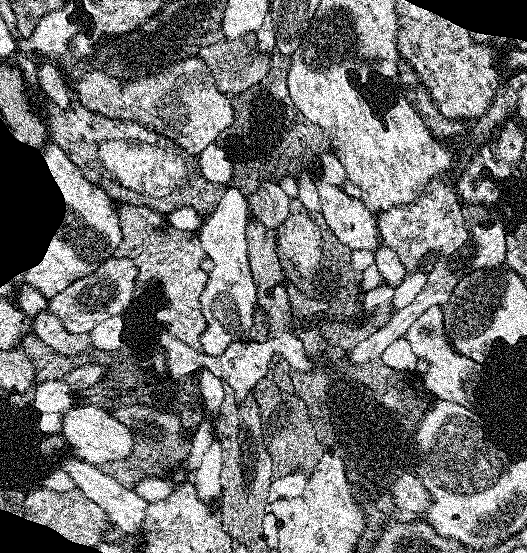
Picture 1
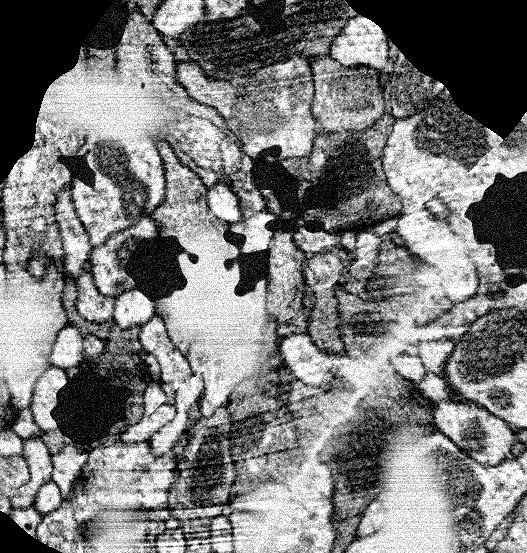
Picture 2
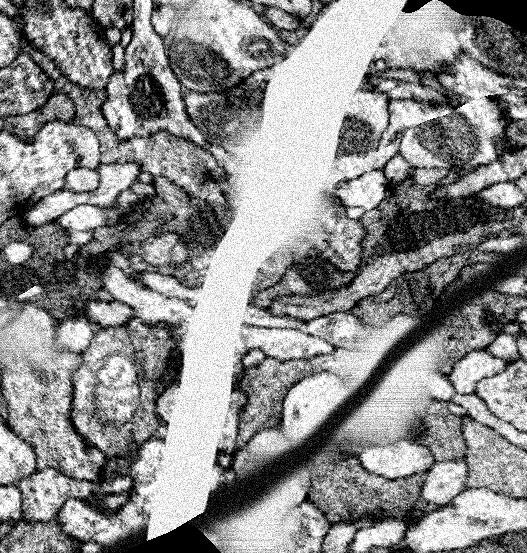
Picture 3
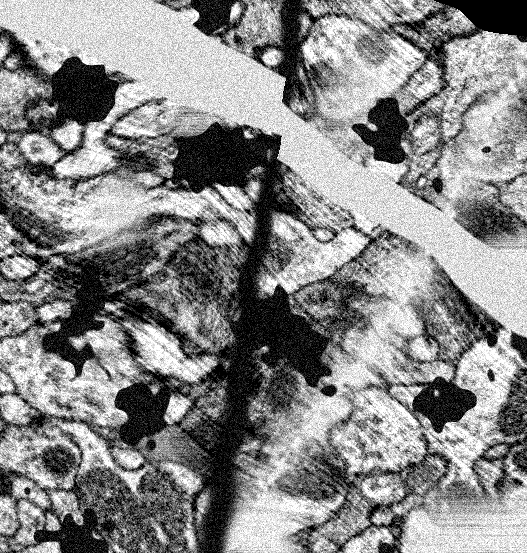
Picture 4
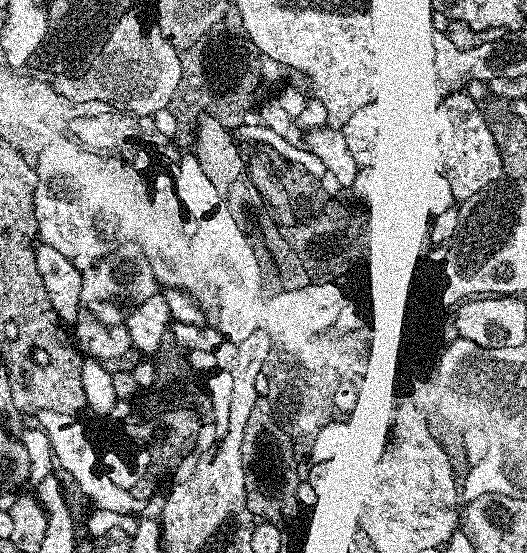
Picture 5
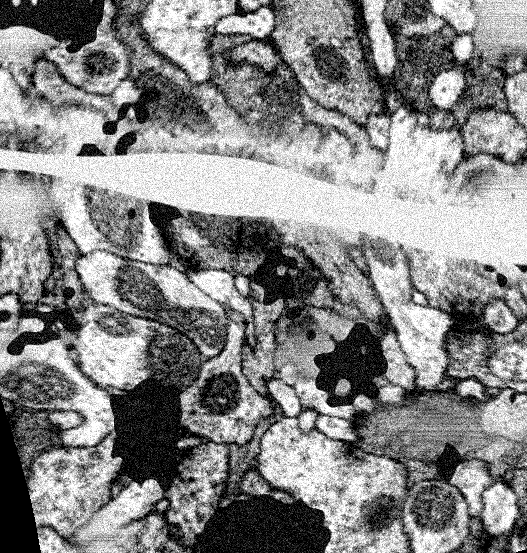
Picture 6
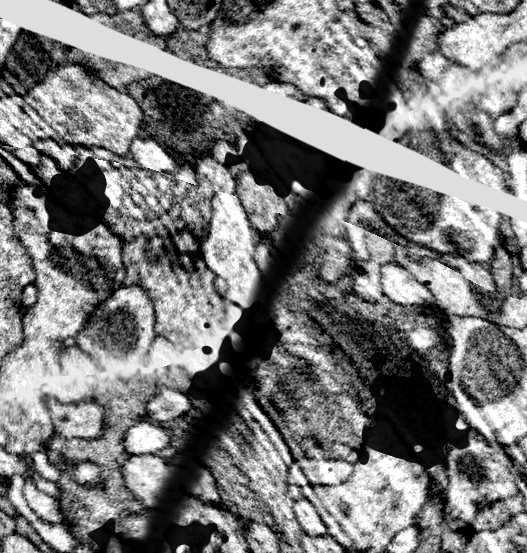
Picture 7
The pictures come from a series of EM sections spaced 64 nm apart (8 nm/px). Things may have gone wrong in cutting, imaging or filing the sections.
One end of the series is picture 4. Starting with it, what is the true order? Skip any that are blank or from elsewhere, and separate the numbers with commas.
4, 5, 2, 1, 7, 6, 3

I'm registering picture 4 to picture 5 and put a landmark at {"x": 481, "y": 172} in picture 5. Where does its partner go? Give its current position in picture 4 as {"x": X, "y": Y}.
{"x": 352, "y": 457}

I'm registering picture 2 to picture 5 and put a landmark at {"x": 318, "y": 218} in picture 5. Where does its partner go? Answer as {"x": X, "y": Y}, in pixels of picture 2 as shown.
{"x": 391, "y": 301}

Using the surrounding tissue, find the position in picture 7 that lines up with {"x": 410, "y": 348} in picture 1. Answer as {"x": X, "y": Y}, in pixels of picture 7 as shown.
{"x": 410, "y": 274}

